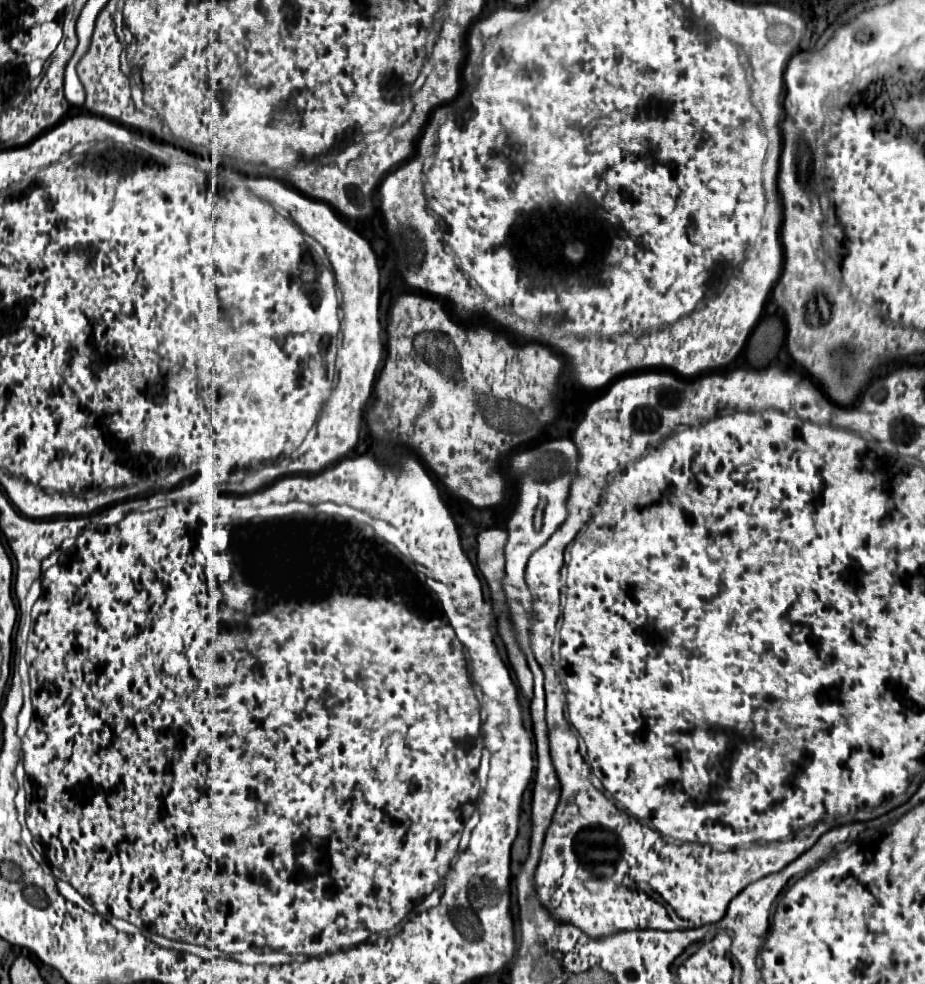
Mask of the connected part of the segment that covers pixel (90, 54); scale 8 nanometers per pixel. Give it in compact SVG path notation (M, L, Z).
M109 2L103 12L99 12L97 22L95 22L95 32L91 36L91 44L89 50L85 52L85 56L81 58L81 62L77 64L77 74L85 86L87 92L87 100L85 100L85 108L101 118L113 120L121 126L131 126L131 128L139 128L141 132L149 132L153 136L161 136L161 124L151 124L143 112L139 112L131 100L131 86L129 86L129 78L121 72L121 64L119 64L119 56L123 52L123 46L115 34L115 24L113 24L113 12L117 10L117 2Z

